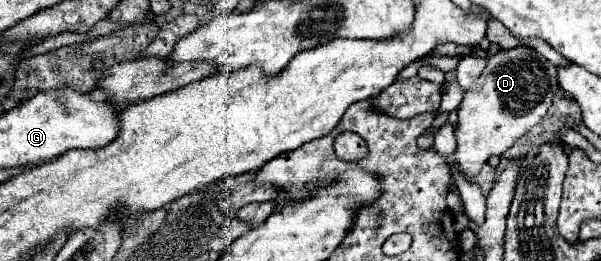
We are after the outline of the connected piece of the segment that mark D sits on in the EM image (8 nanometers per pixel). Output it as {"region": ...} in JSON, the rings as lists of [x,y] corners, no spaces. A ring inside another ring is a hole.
{"region":[[[516,47],[492,55],[472,91],[464,93],[458,105],[456,151],[450,155],[450,165],[456,165],[468,179],[476,177],[490,157],[510,149],[548,113],[556,89],[556,67],[534,49]]]}

